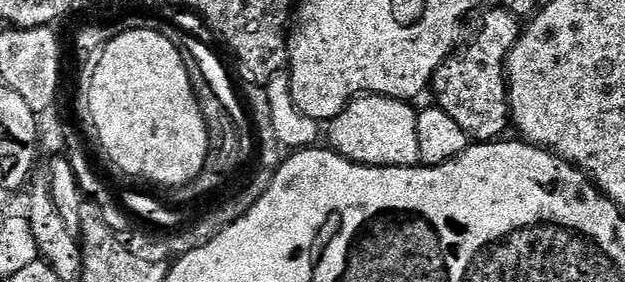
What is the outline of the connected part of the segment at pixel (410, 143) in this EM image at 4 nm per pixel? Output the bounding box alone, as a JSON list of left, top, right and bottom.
[328,95,420,167]

